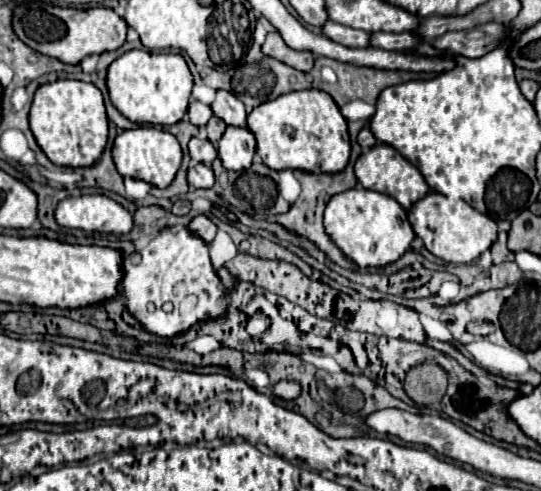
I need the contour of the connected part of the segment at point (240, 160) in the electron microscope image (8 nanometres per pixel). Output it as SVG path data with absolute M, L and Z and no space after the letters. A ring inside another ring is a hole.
M227 126L221 142L217 144L217 152L223 166L233 172L249 170L255 150L257 150L257 142L249 128Z

